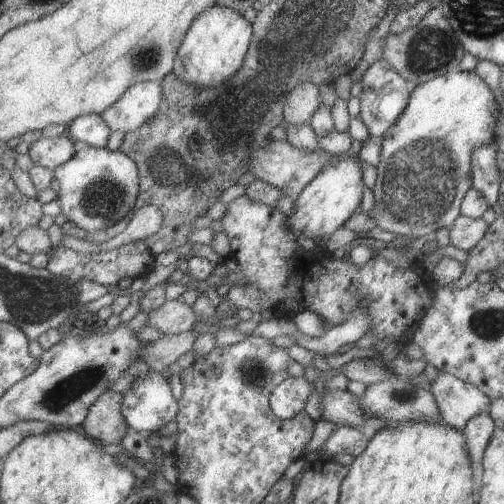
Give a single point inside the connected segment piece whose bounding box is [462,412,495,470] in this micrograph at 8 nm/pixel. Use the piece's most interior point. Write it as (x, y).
(477, 430)

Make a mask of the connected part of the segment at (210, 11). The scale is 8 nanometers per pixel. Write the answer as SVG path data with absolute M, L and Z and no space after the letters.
M217 3L208 6L191 21L183 35L183 40L176 50L172 71L184 83L193 83L197 88L219 84L238 70L252 35L252 25L236 10L219 6Z

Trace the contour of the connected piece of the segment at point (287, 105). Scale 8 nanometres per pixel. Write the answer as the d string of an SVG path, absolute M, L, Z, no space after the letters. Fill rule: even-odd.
M311 81L297 83L285 97L282 106L284 123L308 123L313 111L321 104L317 87Z

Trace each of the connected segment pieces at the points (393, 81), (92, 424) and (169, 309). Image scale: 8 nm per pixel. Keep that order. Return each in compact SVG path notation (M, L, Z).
M383 58L373 62L360 79L362 89L357 95L360 100L357 116L363 121L369 136L376 138L381 136L399 118L414 85L403 80Z
M102 392L89 407L78 429L86 437L100 442L101 446L118 444L128 427L120 415L119 393Z
M177 299L165 301L159 308L147 311L147 325L161 335L172 335L191 329L196 320L190 305Z

